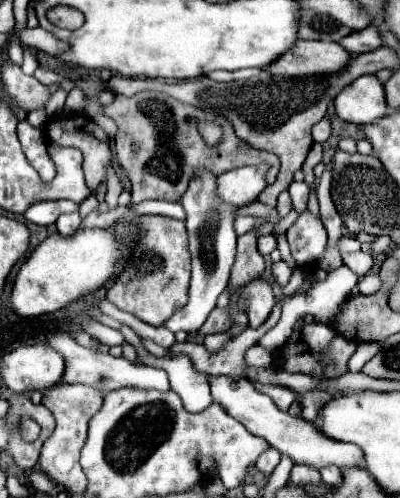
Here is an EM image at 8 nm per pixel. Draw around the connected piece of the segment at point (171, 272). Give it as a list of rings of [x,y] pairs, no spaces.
[[[143,215],[135,219],[141,229],[141,239],[133,247],[133,257],[119,279],[109,287],[107,299],[117,305],[121,311],[127,311],[149,325],[163,325],[177,309],[185,307],[188,300],[189,282],[191,278],[191,255],[187,247],[187,229],[185,223],[171,217],[159,215]]]

